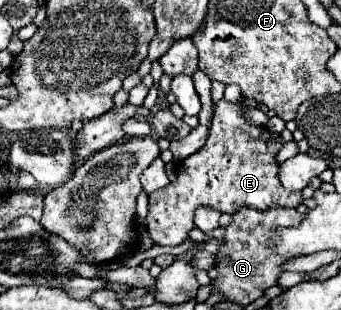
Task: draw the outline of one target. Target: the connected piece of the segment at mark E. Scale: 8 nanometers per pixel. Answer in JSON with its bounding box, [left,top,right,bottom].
[146,100,302,246]

